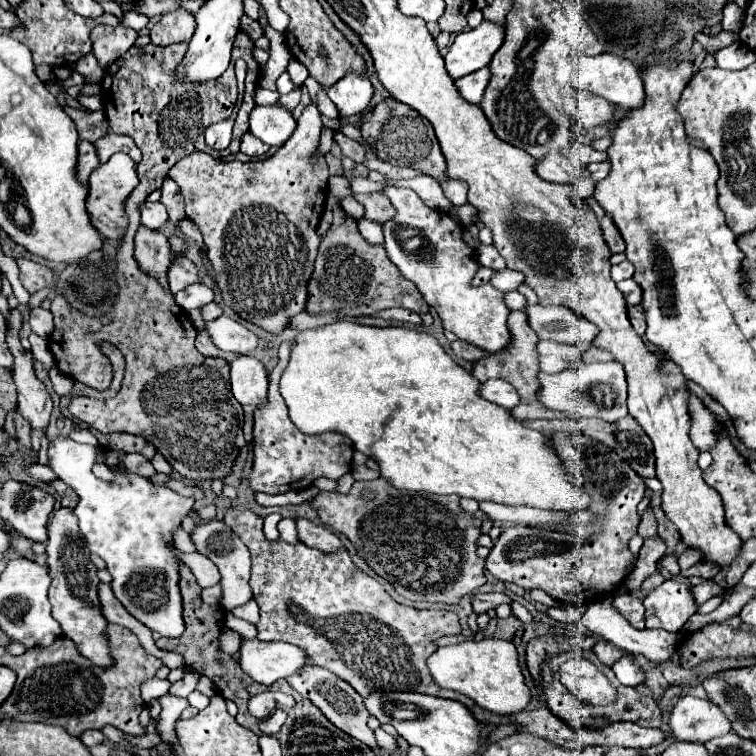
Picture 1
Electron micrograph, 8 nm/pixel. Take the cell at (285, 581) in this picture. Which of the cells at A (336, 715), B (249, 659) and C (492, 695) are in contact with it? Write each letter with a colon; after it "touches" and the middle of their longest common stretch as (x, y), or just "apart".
A: touches (338, 676)
B: touches (287, 643)
C: touches (463, 694)

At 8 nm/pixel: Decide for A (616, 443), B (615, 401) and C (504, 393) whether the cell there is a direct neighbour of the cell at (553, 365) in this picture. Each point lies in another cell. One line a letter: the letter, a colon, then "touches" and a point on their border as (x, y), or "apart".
A: apart
B: touches (555, 372)
C: apart

